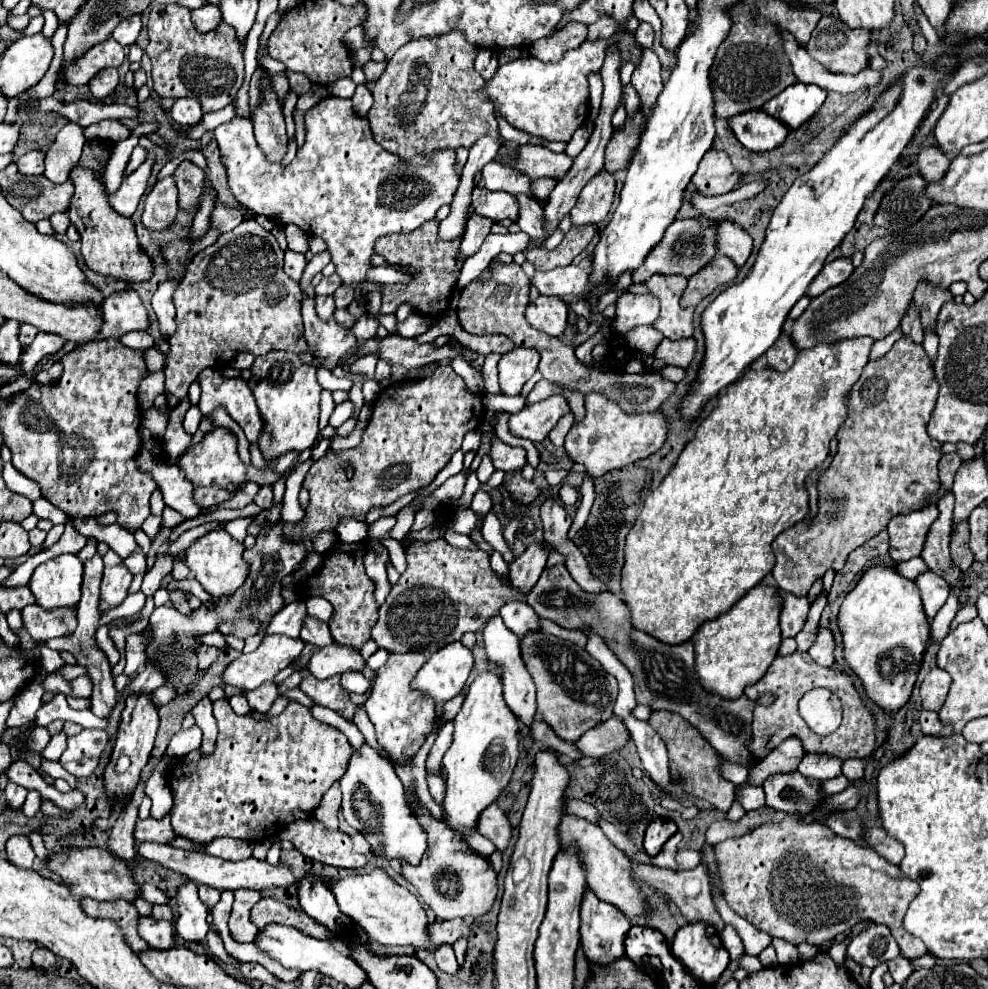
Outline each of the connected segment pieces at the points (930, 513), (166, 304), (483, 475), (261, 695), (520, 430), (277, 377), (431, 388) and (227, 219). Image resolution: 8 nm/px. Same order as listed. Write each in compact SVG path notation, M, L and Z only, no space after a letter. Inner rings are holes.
M929 505L927 509L913 511L907 515L897 515L889 521L889 539L891 549L889 555L893 561L907 561L911 557L919 555L919 549L923 549L923 537L927 535L927 525L935 521L939 511L935 505Z
M183 275L167 279L165 283L159 285L159 289L153 295L153 311L161 323L161 333L163 337L169 337L175 331L175 305L173 305L173 293L179 287L179 283L183 281Z
M489 454L485 455L482 458L482 468L479 468L478 479L482 484L486 483L489 477L492 475L495 470L492 459Z
M275 683L263 685L263 687L255 689L255 691L247 691L245 695L247 701L249 701L249 705L251 705L251 709L255 709L255 711L267 711L271 707L271 703L275 701L275 697L277 697Z
M551 395L545 401L523 407L509 419L509 429L517 437L531 441L543 441L547 433L557 425L563 415L569 415L571 407L563 395Z
M269 351L267 355L255 357L251 367L249 389L253 391L263 419L267 419L267 431L273 431L273 441L269 445L269 435L263 435L259 449L267 459L277 457L285 451L303 451L311 447L319 433L319 395L321 385L315 379L315 367L299 361L295 353L289 351Z
M439 365L437 371L427 379L407 379L391 383L375 399L373 419L363 431L361 443L345 451L327 451L321 459L313 463L303 481L303 489L307 489L311 495L307 513L299 523L283 523L283 537L293 543L299 543L303 539L315 539L323 529L335 531L341 519L357 519L365 523L367 513L371 509L387 507L397 499L401 499L403 495L417 493L419 489L427 487L435 479L435 475L451 461L451 455L461 447L465 433L477 429L483 417L485 413L483 413L481 395L471 393L465 387L463 379L451 369L451 365ZM343 461L351 461L355 467L355 475L351 479L347 479L339 471L339 465Z
M217 201L217 207L215 207L213 217L211 217L211 227L217 227L221 233L225 233L225 231L235 229L241 221L243 221L243 213L241 211L237 211L233 207L229 209L221 201Z

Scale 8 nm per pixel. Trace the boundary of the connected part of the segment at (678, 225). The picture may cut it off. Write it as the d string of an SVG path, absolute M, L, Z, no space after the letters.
M677 219L675 225L667 229L667 237L663 237L663 241L657 245L657 257L647 257L647 261L643 263L643 269L633 273L633 281L641 283L655 273L663 273L663 275L679 273L679 275L691 277L693 273L703 269L703 265L707 265L707 261L711 261L711 257L715 255L717 255L717 249L713 241L713 231L709 227L703 229L703 225L699 225L695 219Z

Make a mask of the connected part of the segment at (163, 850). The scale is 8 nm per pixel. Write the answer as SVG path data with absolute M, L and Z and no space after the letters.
M139 843L137 845L139 853L151 861L161 863L163 867L169 867L177 873L181 873L187 879L193 879L201 885L209 885L215 887L219 891L231 889L255 889L255 891L265 891L265 889L275 889L275 887L289 887L289 885L297 885L301 881L301 877L295 877L293 871L287 865L269 865L267 861L259 861L255 857L243 859L243 861L225 861L225 859L217 859L211 855L203 855L199 851L183 851L183 849L175 849L171 845L159 845L159 843Z

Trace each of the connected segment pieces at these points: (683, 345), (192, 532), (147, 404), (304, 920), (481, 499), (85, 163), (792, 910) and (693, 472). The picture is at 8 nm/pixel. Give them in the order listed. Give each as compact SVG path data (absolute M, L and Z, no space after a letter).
M663 339L655 351L653 351L653 357L655 359L661 359L663 363L667 365L677 365L677 367L687 367L693 359L693 353L695 353L695 339L677 339L677 341L671 341L671 339Z
M205 523L205 525L199 525L199 527L193 527L193 529L189 529L189 531L185 531L183 535L179 535L171 545L169 545L169 557L177 557L177 553L179 551L183 551L183 549L187 549L195 539L199 539L199 535L205 535L205 533L209 533L209 529L215 529L215 525L217 523Z
M149 373L140 383L138 401L143 412L153 406L155 398L165 392L164 373Z
M271 897L261 899L253 909L251 909L251 921L261 929L267 923L281 923L281 925L291 925L297 929L303 929L303 933L319 939L329 939L333 937L331 931L327 931L323 925L319 927L309 915L303 911L295 911Z
M479 489L477 493L475 493L475 497L473 497L473 501L471 501L471 509L477 513L477 515L481 515L481 517L485 517L487 515L487 511L491 509L491 497L489 497L489 493L485 493L483 489Z
M93 139L93 141L87 141L85 147L83 147L83 155L79 159L79 167L85 167L85 169L91 169L97 177L97 181L105 183L105 167L107 167L107 161L111 157L111 147L99 139Z
M785 819L781 823L771 823L753 829L743 837L721 841L713 847L713 853L717 863L717 875L721 881L721 891L727 905L739 917L753 923L759 931L765 931L773 937L781 937L793 945L801 945L807 941L809 945L819 947L825 941L831 941L841 933L849 931L857 921L873 919L875 923L889 925L893 937L901 947L901 955L909 961L927 953L923 941L911 937L901 923L907 905L913 901L919 885L903 877L897 865L883 861L883 857L879 857L873 849L835 835L827 825L799 825L797 819Z
M857 337L857 339L843 339L833 343L817 343L811 349L799 349L795 363L787 371L777 371L771 367L765 367L761 371L747 369L743 377L727 387L723 395L719 395L717 405L713 411L701 421L701 425L695 431L693 441L689 441L679 455L675 467L669 471L669 475L661 481L661 485L645 499L645 505L631 527L625 543L625 565L623 565L623 577L621 577L621 589L623 589L623 601L631 607L631 619L633 625L651 637L663 641L663 643L683 643L691 639L691 635L699 629L701 623L715 619L723 613L727 613L751 587L755 587L767 573L771 573L775 565L775 557L771 553L771 543L777 535L781 535L785 529L797 525L807 517L809 511L809 493L805 487L805 479L813 469L817 469L825 457L829 455L829 443L835 437L837 429L847 419L847 405L849 405L849 391L857 383L861 369L869 361L869 349L873 345L871 337Z

